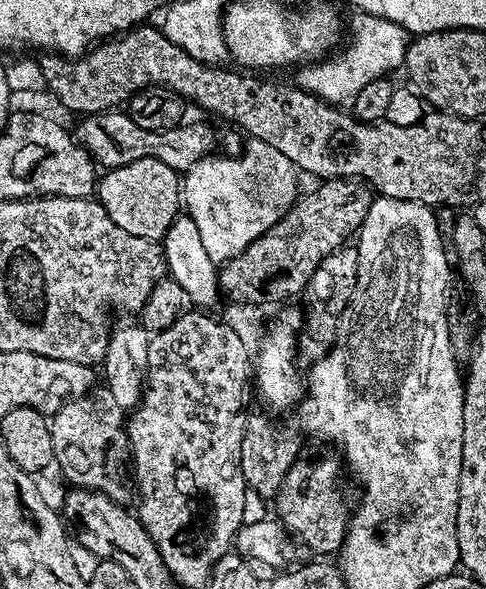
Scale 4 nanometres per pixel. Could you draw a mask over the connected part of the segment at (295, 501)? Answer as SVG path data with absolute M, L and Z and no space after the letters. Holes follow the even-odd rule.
M322 458L313 466L310 462L291 461L284 480L272 499L273 513L287 534L296 536L314 556L334 556L341 551L346 530L350 527L352 502L346 499L346 490L338 479L338 462ZM334 554L334 555L330 555Z

